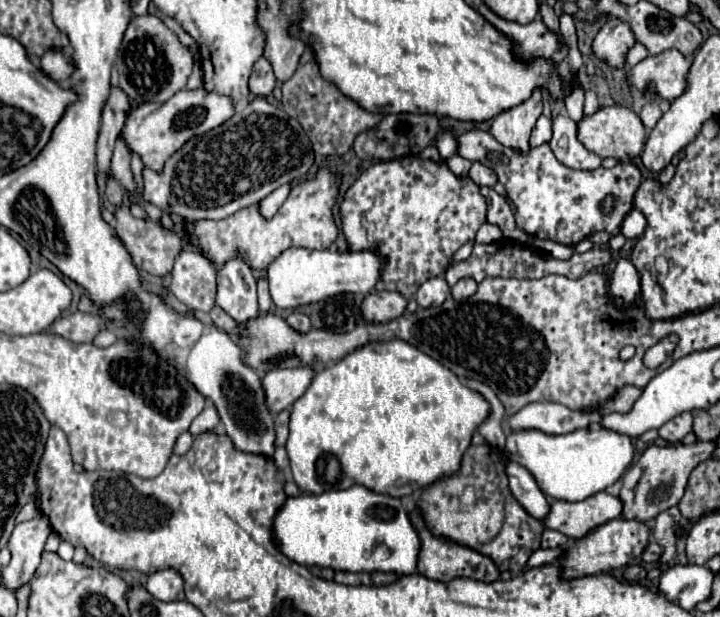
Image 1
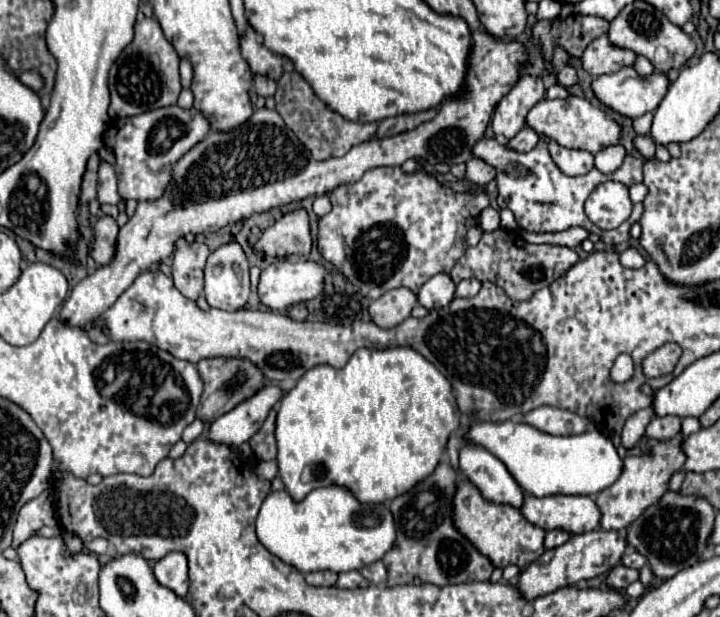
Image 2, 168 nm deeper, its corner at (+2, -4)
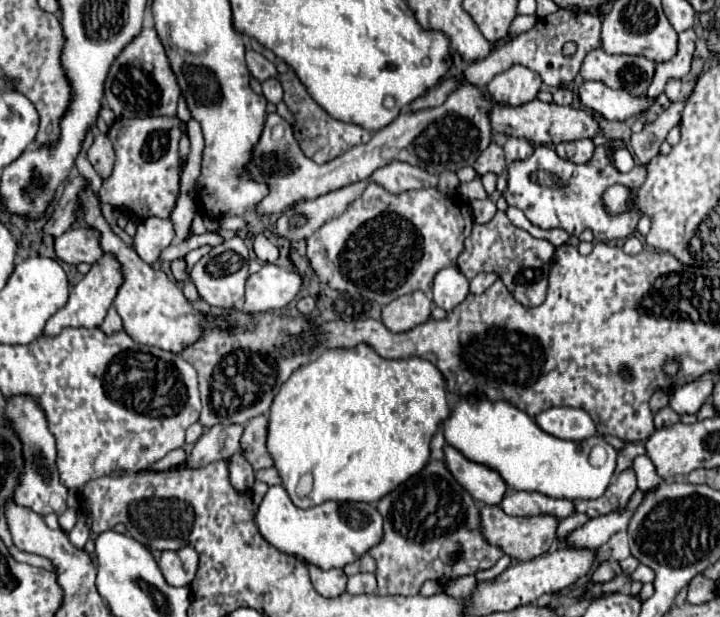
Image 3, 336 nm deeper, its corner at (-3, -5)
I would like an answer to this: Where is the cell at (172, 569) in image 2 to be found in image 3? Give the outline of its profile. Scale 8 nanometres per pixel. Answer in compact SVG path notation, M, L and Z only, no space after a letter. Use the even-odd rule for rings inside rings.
M181 547L177 551L163 551L159 569L173 587L187 587L197 573L197 561L199 555L193 547Z

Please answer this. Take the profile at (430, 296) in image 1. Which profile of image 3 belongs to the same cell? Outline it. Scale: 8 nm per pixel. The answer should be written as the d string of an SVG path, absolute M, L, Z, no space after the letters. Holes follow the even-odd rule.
M457 267L441 269L435 275L433 303L445 311L457 307L469 295L469 281Z

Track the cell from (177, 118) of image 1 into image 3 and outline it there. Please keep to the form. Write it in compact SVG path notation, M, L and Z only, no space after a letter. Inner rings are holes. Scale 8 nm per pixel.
M177 117L121 119L109 137L115 147L115 167L99 189L99 199L123 209L135 223L149 217L169 217L179 195L179 139L185 125Z

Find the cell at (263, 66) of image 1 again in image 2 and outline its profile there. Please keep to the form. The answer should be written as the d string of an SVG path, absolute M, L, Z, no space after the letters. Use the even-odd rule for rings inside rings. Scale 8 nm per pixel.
M254 76L254 90L258 96L274 96L276 92L276 82L272 78L266 78L266 76Z

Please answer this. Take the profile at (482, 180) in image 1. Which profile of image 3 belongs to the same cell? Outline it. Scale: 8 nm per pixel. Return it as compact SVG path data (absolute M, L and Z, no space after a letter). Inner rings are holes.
M491 143L475 161L475 171L479 175L485 175L489 171L493 173L501 173L505 169L505 157L503 157L503 147L497 143Z

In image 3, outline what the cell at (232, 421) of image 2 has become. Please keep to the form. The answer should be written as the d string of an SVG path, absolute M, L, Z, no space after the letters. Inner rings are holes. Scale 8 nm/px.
M215 425L215 427L211 427L195 443L195 447L191 449L191 453L185 459L185 465L199 469L199 467L205 467L219 459L227 461L233 453L237 453L241 449L239 447L241 433L243 433L243 425L229 425L229 427Z

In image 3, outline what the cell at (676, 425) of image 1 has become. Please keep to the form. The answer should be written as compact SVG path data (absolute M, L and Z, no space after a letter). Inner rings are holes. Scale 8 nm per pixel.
M667 405L667 407L663 407L663 409L659 409L657 413L655 413L655 427L659 429L659 427L667 427L667 425L671 425L671 423L677 423L679 421L679 415Z

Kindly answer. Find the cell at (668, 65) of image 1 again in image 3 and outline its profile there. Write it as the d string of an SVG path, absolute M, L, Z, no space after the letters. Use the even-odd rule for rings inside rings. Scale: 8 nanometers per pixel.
M585 81L577 93L583 107L599 113L609 121L623 121L629 117L637 117L639 111L645 111L653 105L653 99L649 97L633 97L625 91L609 89L599 81Z

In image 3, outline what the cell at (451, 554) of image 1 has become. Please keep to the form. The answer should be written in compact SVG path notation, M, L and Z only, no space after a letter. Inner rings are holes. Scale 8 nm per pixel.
M429 461L423 471L377 501L383 515L383 539L369 555L377 563L379 595L417 595L427 579L447 583L461 575L489 569L505 553L485 541L475 499L453 479L443 461Z

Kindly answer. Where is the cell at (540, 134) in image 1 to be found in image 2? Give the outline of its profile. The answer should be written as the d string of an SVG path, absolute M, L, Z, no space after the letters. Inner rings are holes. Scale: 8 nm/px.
M524 128L512 140L508 140L508 146L514 148L516 152L530 152L538 144L538 140L540 140L540 136L534 130Z

